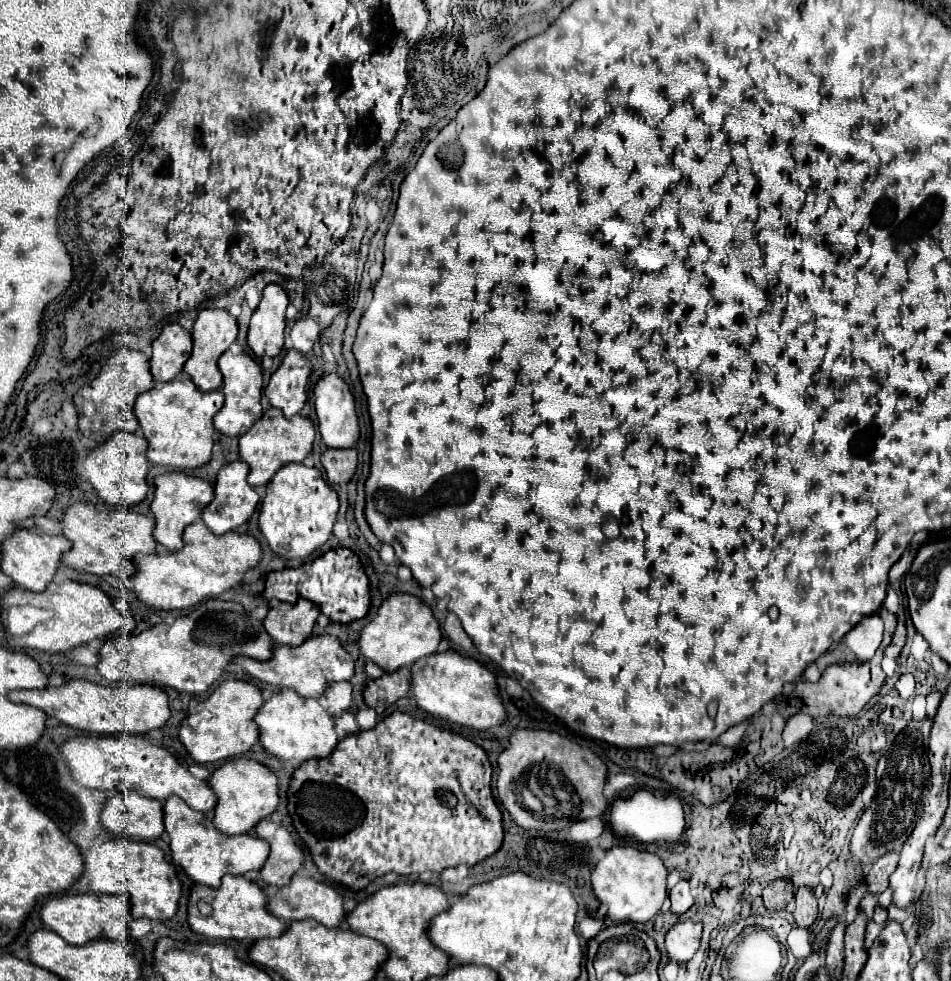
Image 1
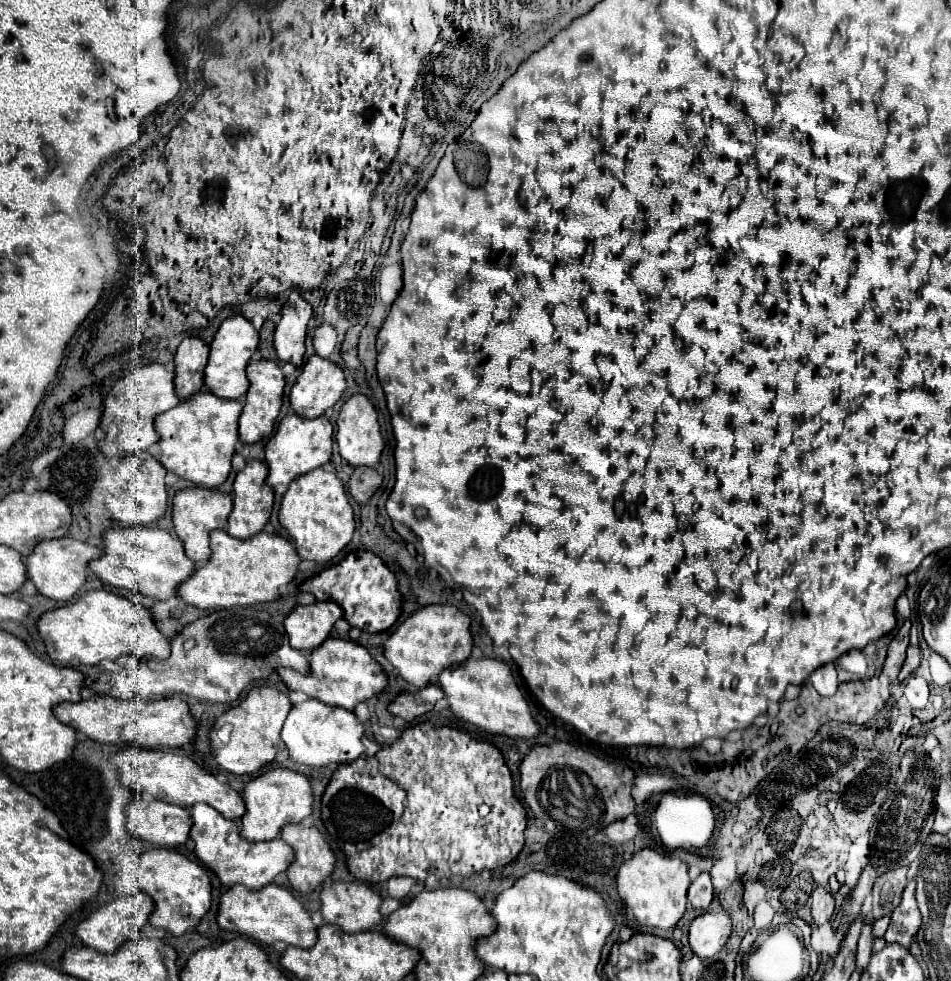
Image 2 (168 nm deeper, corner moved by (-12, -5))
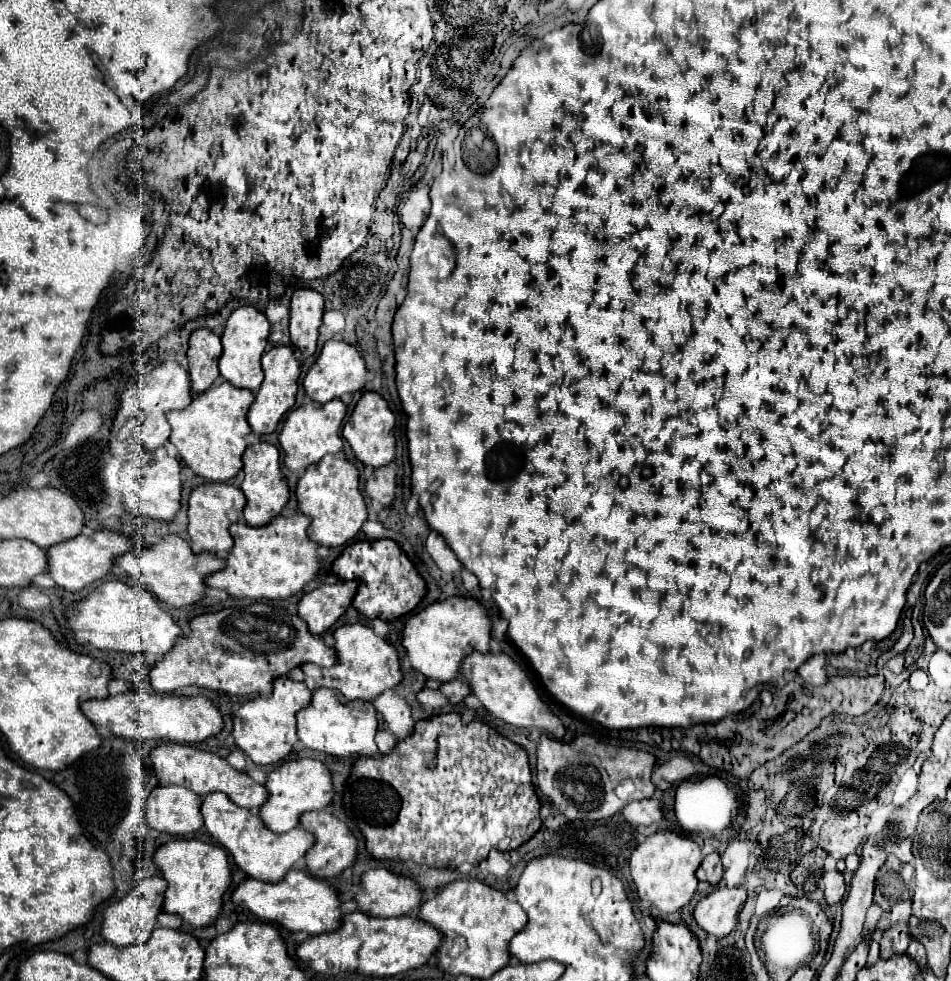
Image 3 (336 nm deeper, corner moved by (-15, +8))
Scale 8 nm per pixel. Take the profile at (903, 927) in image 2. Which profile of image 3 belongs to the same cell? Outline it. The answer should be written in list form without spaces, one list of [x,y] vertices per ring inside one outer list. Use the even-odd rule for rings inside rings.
[[[899,924],[891,930],[883,930],[881,932],[881,958],[887,960],[895,954],[905,954],[907,946],[911,942],[911,936],[907,934],[907,924]]]

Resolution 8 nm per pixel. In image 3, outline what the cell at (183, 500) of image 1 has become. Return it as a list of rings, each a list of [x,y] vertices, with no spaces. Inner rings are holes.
[[[209,484],[207,486],[197,486],[193,488],[189,496],[189,538],[191,538],[191,548],[201,554],[201,552],[211,552],[211,554],[227,554],[233,548],[233,538],[229,534],[229,526],[241,520],[243,508],[245,508],[245,494],[229,484]]]

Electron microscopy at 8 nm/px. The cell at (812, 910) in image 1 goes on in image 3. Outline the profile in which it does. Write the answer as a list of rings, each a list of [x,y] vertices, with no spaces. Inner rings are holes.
[[[839,870],[825,872],[823,882],[825,882],[825,900],[827,900],[827,904],[837,904],[845,894],[845,878],[843,878],[843,874]]]

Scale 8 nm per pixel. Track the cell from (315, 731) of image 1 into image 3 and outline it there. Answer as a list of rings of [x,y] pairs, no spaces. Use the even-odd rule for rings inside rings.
[[[317,688],[313,692],[311,706],[297,714],[299,740],[311,748],[331,756],[375,756],[379,748],[375,744],[377,734],[377,710],[373,702],[355,700],[347,702],[341,692],[331,688]]]

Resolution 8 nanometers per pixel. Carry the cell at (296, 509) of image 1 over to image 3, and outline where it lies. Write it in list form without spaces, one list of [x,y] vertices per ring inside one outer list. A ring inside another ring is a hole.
[[[325,456],[319,464],[309,466],[297,484],[297,500],[299,510],[311,518],[309,538],[321,546],[343,546],[359,534],[367,520],[367,506],[359,488],[359,470],[341,456]]]

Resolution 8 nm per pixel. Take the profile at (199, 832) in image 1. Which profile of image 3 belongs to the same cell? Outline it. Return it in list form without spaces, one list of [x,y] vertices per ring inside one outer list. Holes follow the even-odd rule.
[[[223,792],[207,794],[203,798],[201,814],[205,818],[207,832],[233,856],[235,864],[245,874],[249,874],[251,878],[257,878],[261,882],[281,882],[285,878],[287,870],[299,858],[303,858],[307,854],[307,850],[315,844],[315,836],[301,826],[297,826],[285,834],[271,832],[257,814],[253,814],[251,810],[239,808]]]

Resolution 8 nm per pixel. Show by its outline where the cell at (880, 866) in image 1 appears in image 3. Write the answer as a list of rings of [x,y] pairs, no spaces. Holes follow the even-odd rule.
[[[891,856],[877,874],[875,904],[879,904],[883,910],[891,910],[897,902],[903,900],[907,886],[903,882],[901,870],[903,870],[903,864],[895,856]]]

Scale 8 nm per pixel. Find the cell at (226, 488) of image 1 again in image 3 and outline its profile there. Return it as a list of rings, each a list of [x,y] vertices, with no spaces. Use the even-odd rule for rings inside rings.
[[[267,442],[249,446],[243,454],[243,472],[245,472],[245,480],[241,484],[241,490],[247,496],[243,518],[251,526],[265,526],[267,522],[271,522],[271,518],[279,516],[283,506],[289,502],[289,482],[281,472],[279,450]]]

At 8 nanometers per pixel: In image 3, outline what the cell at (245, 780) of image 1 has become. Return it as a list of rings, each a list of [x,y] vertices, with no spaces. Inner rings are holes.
[[[287,760],[279,764],[267,778],[269,800],[259,808],[259,816],[267,822],[267,828],[273,832],[289,832],[299,824],[303,812],[321,810],[333,802],[335,790],[331,782],[331,772],[319,760]]]

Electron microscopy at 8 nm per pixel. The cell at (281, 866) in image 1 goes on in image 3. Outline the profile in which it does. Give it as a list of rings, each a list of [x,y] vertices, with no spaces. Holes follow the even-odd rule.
[[[319,810],[319,812],[305,812],[301,816],[301,826],[315,834],[317,842],[313,844],[313,848],[309,850],[309,854],[305,856],[305,862],[307,862],[307,868],[313,876],[317,878],[333,878],[333,876],[339,876],[343,870],[351,868],[355,864],[355,858],[357,858],[357,838],[355,834],[349,830],[349,826],[345,822],[341,822],[339,818],[335,818],[333,814],[325,812],[325,810]]]

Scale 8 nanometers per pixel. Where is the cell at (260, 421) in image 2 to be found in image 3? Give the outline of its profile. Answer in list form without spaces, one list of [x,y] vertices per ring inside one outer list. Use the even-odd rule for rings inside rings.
[[[273,346],[271,350],[267,350],[261,358],[263,362],[263,372],[265,372],[265,380],[261,384],[261,388],[255,394],[255,402],[249,410],[249,424],[251,430],[255,434],[271,434],[277,430],[281,418],[293,408],[295,398],[297,398],[297,390],[299,390],[299,376],[301,376],[301,364],[295,358],[293,350],[289,346]]]

